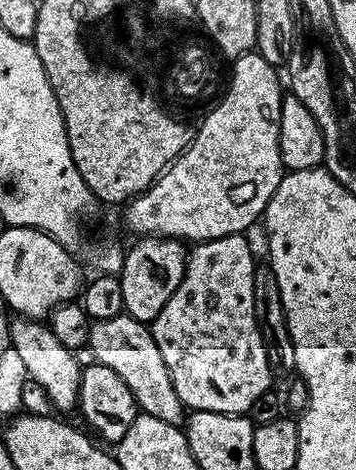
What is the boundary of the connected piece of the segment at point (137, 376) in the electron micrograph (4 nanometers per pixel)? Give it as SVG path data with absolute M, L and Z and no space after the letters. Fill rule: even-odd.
M125 312L112 319L95 321L90 328L88 350L94 353L93 361L97 365L112 368L112 372L128 384L141 413L156 416L156 420L168 420L173 426L183 425L182 401L176 396L176 388L172 388L172 376L168 376L164 356L160 356L160 348L156 348L156 340L147 323L137 322Z

